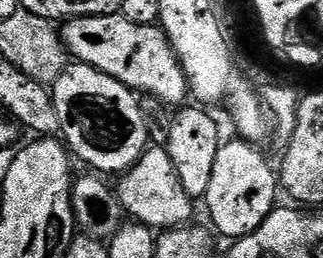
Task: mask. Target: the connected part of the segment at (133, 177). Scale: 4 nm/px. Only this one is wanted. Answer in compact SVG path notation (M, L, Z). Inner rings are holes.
M151 144L144 156L131 167L127 173L117 178L116 192L122 203L122 208L130 213L135 222L147 225L155 231L180 229L195 220L195 198L184 191L184 183L180 183L180 175L176 175L176 167L170 158L170 152L165 147Z

